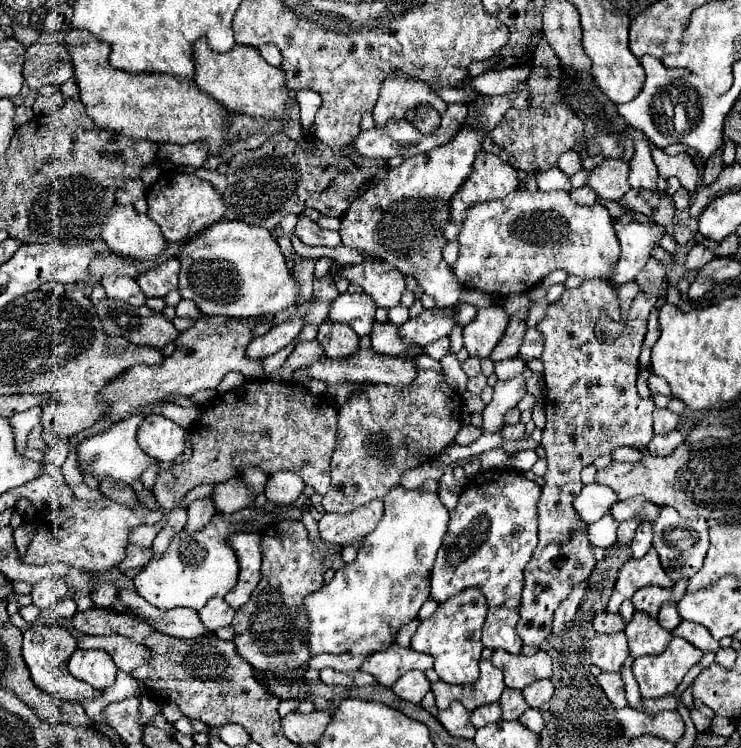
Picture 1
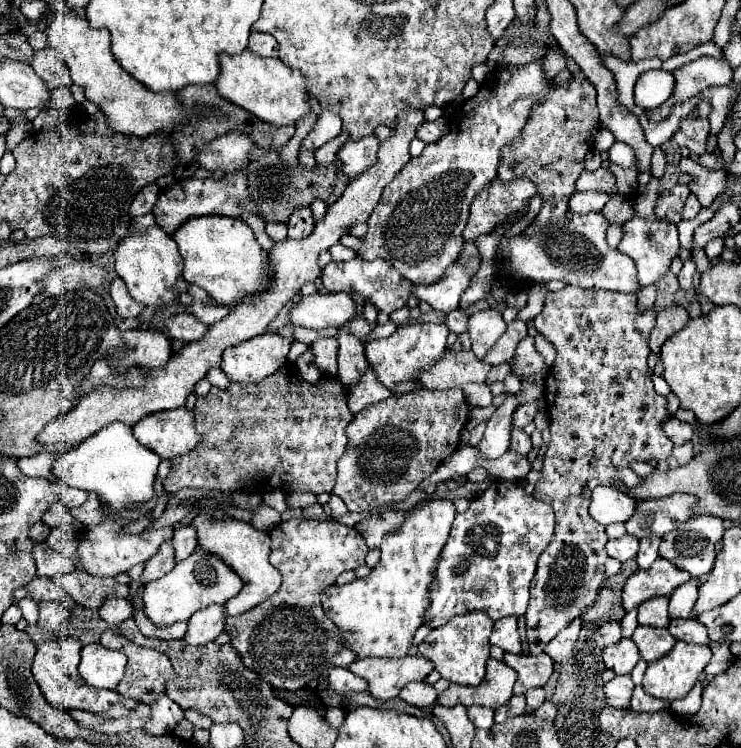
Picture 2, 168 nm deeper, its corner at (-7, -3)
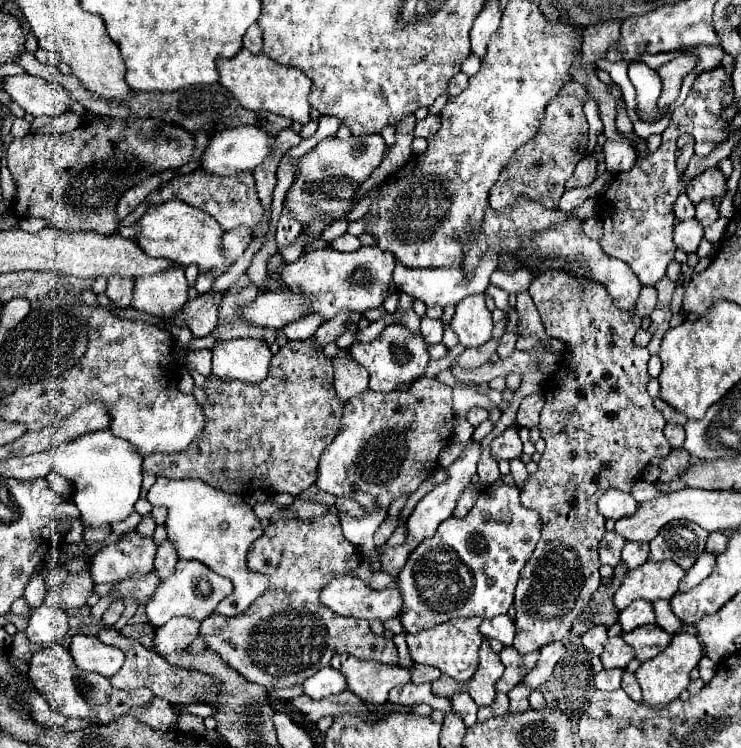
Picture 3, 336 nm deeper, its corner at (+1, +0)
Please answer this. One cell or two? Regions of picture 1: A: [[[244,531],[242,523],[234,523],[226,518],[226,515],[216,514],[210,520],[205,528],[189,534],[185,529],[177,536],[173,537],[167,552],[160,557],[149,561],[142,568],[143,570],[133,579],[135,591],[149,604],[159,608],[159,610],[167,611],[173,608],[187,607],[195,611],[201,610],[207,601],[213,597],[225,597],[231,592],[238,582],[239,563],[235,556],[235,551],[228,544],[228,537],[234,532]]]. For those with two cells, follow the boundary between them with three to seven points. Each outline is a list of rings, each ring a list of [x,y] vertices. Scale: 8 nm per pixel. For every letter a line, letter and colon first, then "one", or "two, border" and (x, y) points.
A: one

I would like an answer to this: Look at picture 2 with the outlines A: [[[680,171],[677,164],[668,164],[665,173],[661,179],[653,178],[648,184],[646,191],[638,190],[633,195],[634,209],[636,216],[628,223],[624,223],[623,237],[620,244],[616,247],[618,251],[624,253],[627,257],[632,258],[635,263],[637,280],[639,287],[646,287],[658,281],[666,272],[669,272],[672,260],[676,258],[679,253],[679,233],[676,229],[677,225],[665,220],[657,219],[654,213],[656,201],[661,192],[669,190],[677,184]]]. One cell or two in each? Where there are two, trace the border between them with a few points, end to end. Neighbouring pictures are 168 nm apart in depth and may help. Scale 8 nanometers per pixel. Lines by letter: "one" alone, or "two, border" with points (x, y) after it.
A: one

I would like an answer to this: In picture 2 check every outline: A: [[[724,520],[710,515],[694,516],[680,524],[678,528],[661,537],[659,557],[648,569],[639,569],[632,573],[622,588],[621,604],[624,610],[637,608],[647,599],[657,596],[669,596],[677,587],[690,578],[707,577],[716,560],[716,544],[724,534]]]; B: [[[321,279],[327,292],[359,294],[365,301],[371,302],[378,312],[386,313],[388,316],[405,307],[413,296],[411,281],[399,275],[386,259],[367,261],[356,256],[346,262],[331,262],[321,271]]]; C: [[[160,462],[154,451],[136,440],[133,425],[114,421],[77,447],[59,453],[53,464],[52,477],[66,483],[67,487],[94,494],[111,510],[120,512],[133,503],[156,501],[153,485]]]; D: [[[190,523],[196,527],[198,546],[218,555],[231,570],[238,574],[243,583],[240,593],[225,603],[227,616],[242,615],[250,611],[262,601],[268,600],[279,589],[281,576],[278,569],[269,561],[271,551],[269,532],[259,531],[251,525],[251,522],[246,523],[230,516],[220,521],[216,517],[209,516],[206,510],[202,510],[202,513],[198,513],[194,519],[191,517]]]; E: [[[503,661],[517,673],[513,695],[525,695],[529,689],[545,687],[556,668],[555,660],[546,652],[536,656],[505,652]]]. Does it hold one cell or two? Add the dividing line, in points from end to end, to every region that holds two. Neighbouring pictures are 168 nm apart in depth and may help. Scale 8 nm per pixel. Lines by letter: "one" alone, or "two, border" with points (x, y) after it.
A: two, border (659, 556), (667, 558), (675, 566), (685, 570), (691, 577)
B: one
C: one
D: one
E: one

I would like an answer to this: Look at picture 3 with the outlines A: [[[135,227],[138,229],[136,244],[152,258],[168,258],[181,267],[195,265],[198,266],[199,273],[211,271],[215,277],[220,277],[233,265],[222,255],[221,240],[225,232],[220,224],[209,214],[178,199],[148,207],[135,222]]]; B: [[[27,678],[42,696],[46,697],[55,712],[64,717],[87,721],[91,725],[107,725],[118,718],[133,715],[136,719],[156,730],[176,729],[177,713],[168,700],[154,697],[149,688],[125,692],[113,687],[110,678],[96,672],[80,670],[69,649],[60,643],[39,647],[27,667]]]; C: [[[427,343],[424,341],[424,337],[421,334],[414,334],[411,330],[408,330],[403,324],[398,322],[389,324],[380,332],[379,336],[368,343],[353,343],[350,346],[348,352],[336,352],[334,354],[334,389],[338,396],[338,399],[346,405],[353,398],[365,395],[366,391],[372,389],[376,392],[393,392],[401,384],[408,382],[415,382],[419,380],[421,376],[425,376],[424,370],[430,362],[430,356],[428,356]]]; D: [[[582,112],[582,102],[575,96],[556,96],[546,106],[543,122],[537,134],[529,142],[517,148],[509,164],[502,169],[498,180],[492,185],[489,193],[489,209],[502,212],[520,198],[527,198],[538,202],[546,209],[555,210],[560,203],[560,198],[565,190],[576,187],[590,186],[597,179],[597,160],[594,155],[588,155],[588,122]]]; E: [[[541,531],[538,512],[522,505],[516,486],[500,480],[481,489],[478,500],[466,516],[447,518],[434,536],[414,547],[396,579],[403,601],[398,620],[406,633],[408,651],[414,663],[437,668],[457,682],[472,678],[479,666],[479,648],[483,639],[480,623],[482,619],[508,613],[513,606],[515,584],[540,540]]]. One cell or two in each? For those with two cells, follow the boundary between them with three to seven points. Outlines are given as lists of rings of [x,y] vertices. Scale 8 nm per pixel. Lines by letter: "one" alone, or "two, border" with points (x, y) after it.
A: one
B: two, border (155, 697), (147, 706), (134, 715)
C: two, border (347, 353), (367, 372), (369, 388)
D: two, border (587, 154), (575, 164), (573, 171), (564, 182), (565, 189)
E: two, border (482, 618), (477, 615), (454, 617), (415, 633), (406, 633)

